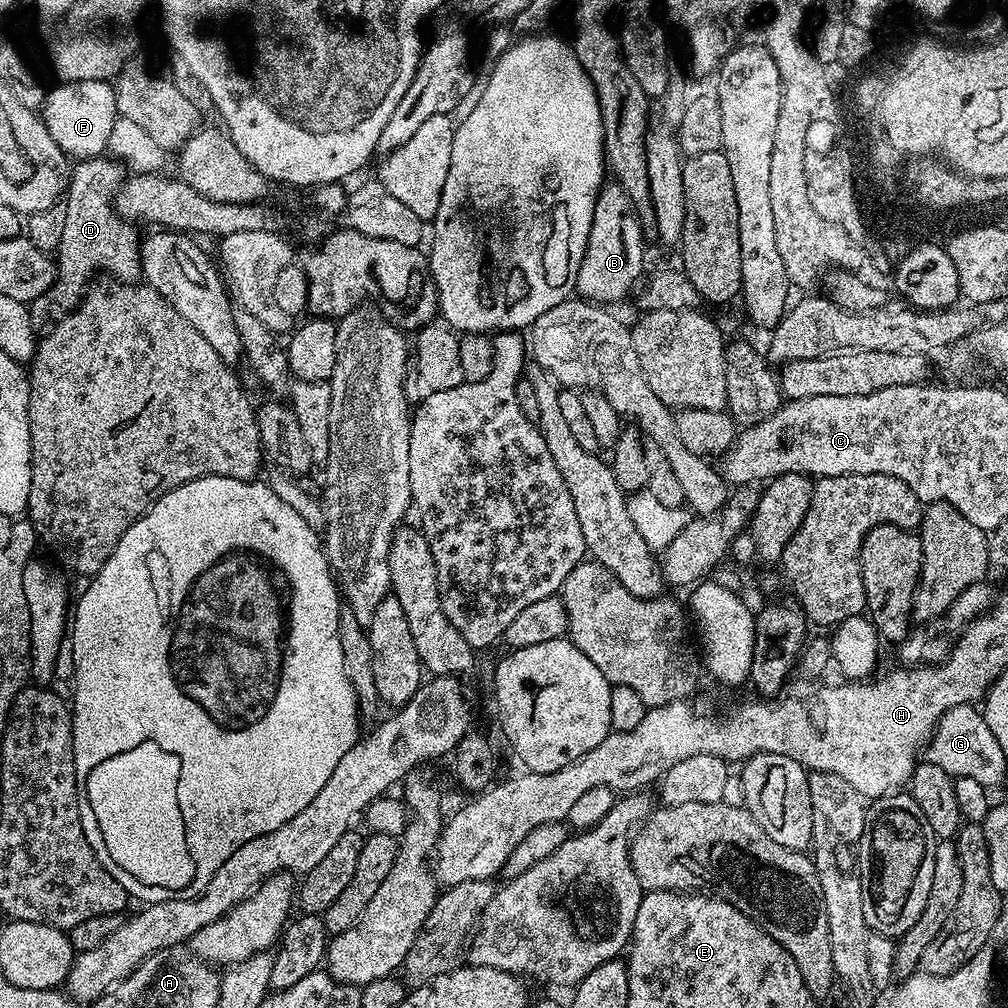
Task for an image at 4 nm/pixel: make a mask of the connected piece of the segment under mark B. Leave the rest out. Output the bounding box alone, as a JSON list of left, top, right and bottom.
[575,186,644,302]

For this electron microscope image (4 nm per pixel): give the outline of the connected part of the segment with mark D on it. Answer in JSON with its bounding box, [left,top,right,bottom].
[54,154,142,301]

